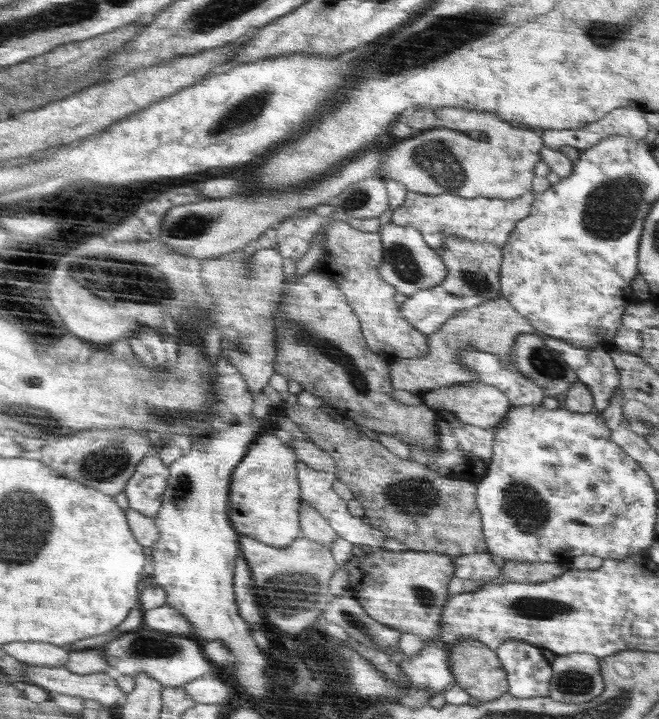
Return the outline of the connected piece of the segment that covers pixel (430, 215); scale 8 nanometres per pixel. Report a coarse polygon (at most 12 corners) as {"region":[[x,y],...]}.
{"region":[[409,191],[385,221],[440,252],[448,235],[505,247],[536,194]]}

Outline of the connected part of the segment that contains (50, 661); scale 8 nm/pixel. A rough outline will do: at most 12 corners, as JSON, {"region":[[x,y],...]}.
{"region":[[11,642],[24,663],[66,666],[70,650],[49,642]]}

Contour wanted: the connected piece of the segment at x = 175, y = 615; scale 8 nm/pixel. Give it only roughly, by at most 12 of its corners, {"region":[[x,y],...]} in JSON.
{"region":[[168,604],[143,611],[143,625],[190,634],[192,624]]}

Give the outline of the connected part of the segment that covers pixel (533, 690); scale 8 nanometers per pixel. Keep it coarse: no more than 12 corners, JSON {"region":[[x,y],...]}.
{"region":[[508,640],[495,652],[508,694],[548,695],[552,666],[541,648]]}

